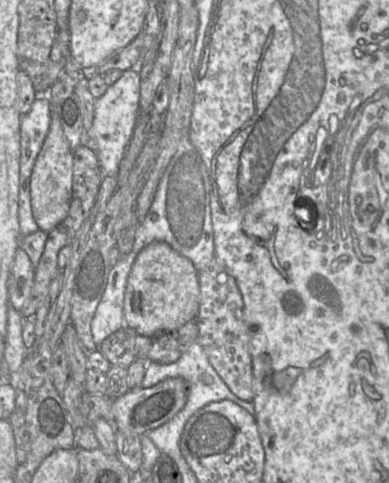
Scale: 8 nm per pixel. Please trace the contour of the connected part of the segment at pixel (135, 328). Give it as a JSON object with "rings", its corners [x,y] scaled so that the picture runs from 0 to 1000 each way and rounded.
{"rings":[[[422,501],[370,511],[339,549],[319,611],[321,677],[355,694],[406,698],[504,660],[514,636],[509,561],[494,542]]]}

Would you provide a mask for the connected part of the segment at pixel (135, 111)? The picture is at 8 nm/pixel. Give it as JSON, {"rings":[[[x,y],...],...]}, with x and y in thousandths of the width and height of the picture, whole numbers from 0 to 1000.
{"rings":[[[337,141],[332,145],[316,147],[311,159],[293,174],[278,178],[272,190],[262,199],[257,199],[254,203],[249,203],[244,207],[242,246],[239,246],[234,265],[224,273],[224,298],[211,298],[211,300],[234,300],[239,304],[239,308],[247,313],[249,325],[254,331],[254,340],[260,344],[267,364],[301,364],[303,354],[306,354],[308,335],[324,317],[329,298],[342,280],[342,271],[344,271],[352,242],[357,236],[357,222],[360,222],[360,153],[357,153],[355,141]]]}

